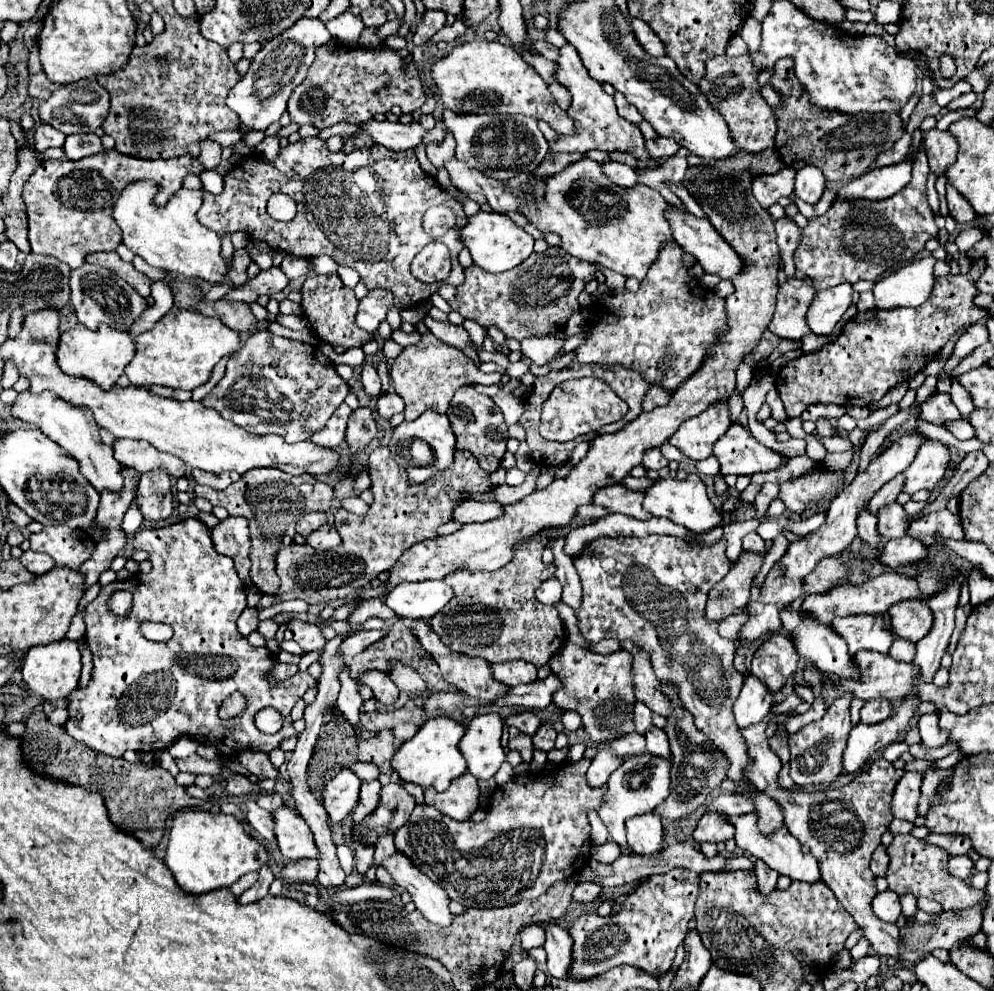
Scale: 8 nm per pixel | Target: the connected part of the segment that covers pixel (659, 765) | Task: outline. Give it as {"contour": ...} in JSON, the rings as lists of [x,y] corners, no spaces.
{"contour":[[[651,753],[635,755],[625,759],[625,763],[609,777],[605,803],[599,809],[601,821],[607,825],[613,841],[623,847],[625,853],[625,819],[651,813],[659,803],[663,803],[669,797],[669,783],[671,783],[671,759],[657,757]]]}

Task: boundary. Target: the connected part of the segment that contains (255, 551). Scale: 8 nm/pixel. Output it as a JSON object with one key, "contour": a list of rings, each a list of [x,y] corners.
{"contour":[[[253,469],[241,475],[239,481],[231,483],[225,491],[215,491],[211,487],[195,485],[195,495],[207,499],[211,505],[225,507],[229,515],[239,515],[249,521],[249,539],[251,539],[251,581],[257,591],[263,595],[273,595],[277,591],[277,573],[271,563],[277,555],[277,549],[293,543],[295,537],[295,521],[309,511],[327,511],[333,501],[333,489],[315,477],[301,475],[289,477],[287,473],[279,473],[277,469]]]}

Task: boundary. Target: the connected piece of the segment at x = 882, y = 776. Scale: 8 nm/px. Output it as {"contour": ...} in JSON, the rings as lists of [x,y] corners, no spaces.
{"contour":[[[793,691],[786,700],[778,704],[773,713],[769,713],[763,721],[749,725],[741,729],[741,735],[747,745],[747,755],[751,763],[745,767],[745,775],[755,783],[755,787],[769,797],[777,799],[783,807],[783,817],[789,833],[801,843],[807,845],[811,855],[819,863],[821,879],[829,885],[829,889],[835,893],[837,901],[853,915],[855,923],[863,929],[863,935],[871,941],[871,947],[877,951],[877,955],[893,957],[897,959],[897,967],[903,967],[903,961],[899,959],[899,939],[901,931],[895,923],[885,923],[871,911],[871,901],[877,895],[875,891],[875,875],[869,869],[869,861],[877,845],[881,843],[881,835],[887,831],[889,823],[893,821],[891,813],[891,797],[893,789],[899,781],[899,777],[905,773],[903,769],[895,769],[889,761],[883,757],[875,759],[871,763],[869,773],[859,773],[851,783],[829,789],[829,791],[817,791],[817,793],[801,793],[801,791],[785,791],[777,783],[777,773],[781,769],[781,761],[771,751],[765,729],[773,715],[784,713],[804,714],[810,708],[810,704],[803,701]]]}

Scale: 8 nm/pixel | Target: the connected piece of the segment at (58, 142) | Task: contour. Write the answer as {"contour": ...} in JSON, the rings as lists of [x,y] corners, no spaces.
{"contour":[[[41,123],[41,125],[35,129],[33,139],[35,139],[35,149],[37,149],[39,153],[45,153],[45,151],[51,149],[51,147],[61,147],[63,141],[65,141],[65,135],[63,135],[61,131],[49,127],[47,123]]]}

